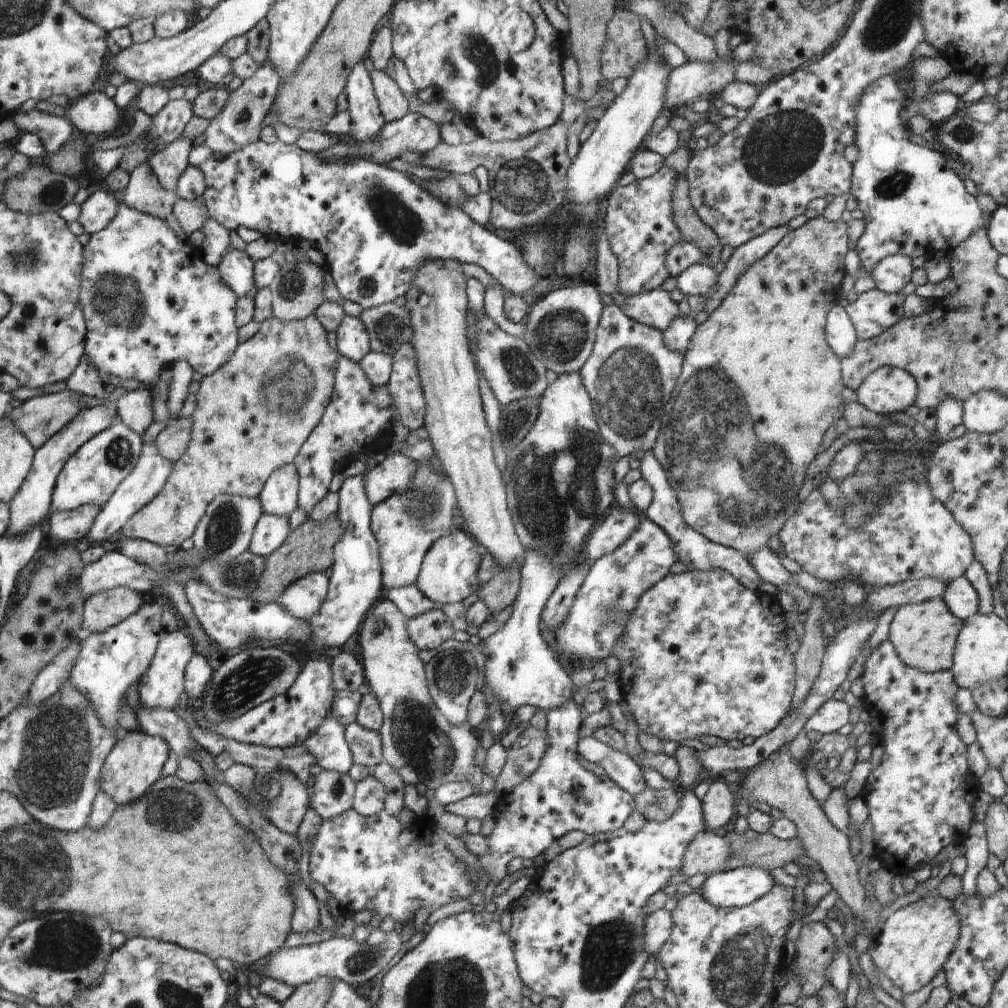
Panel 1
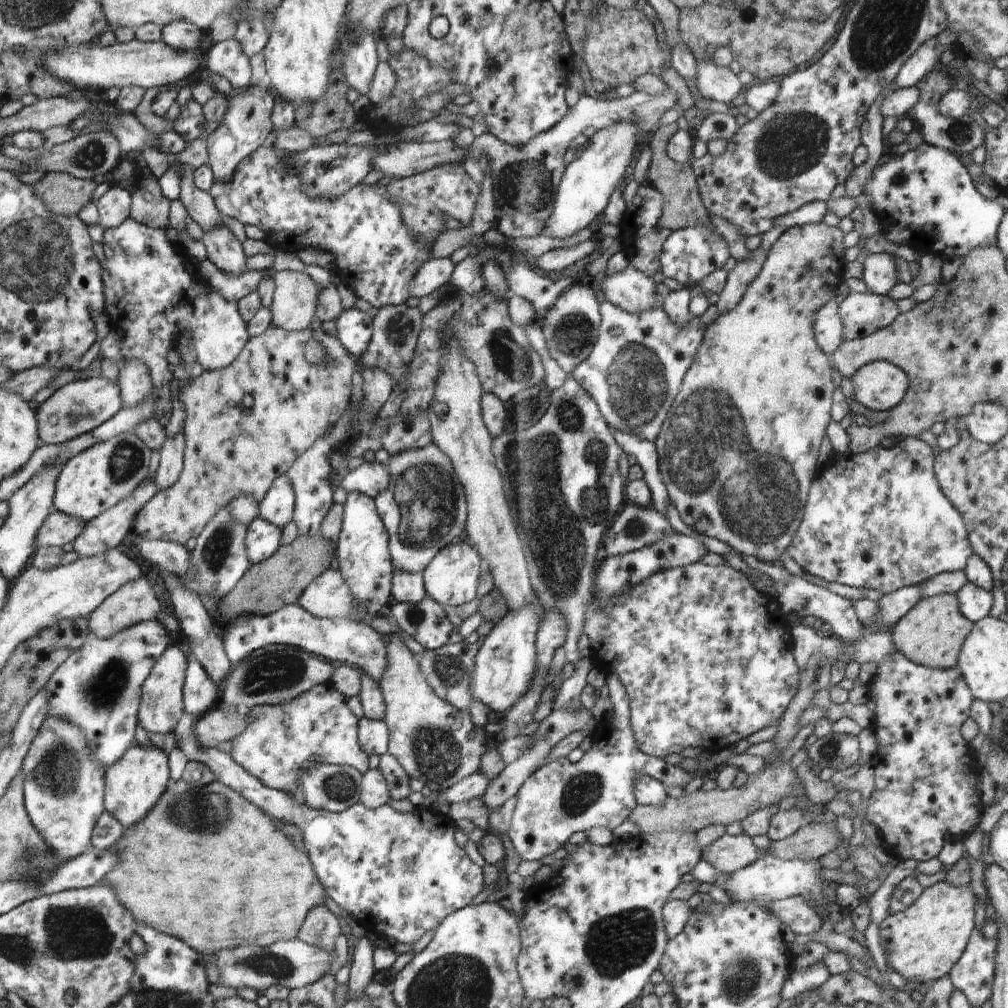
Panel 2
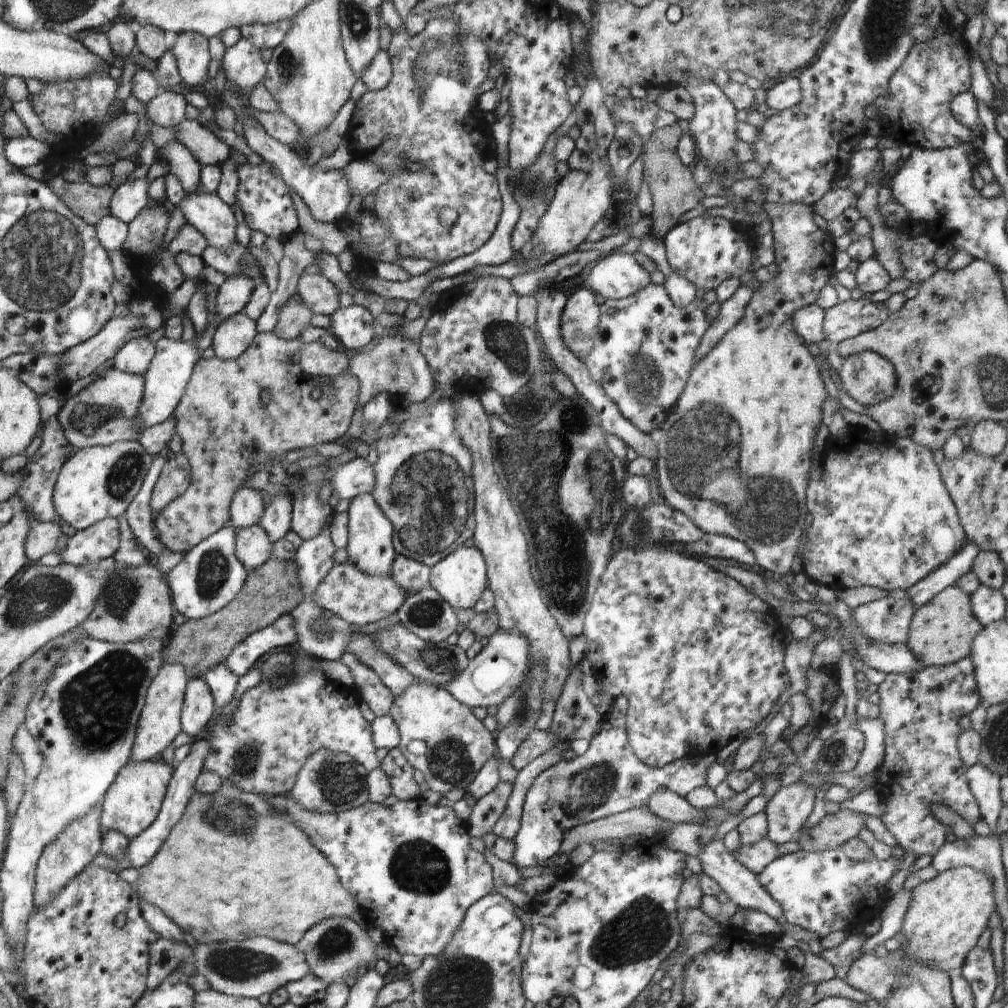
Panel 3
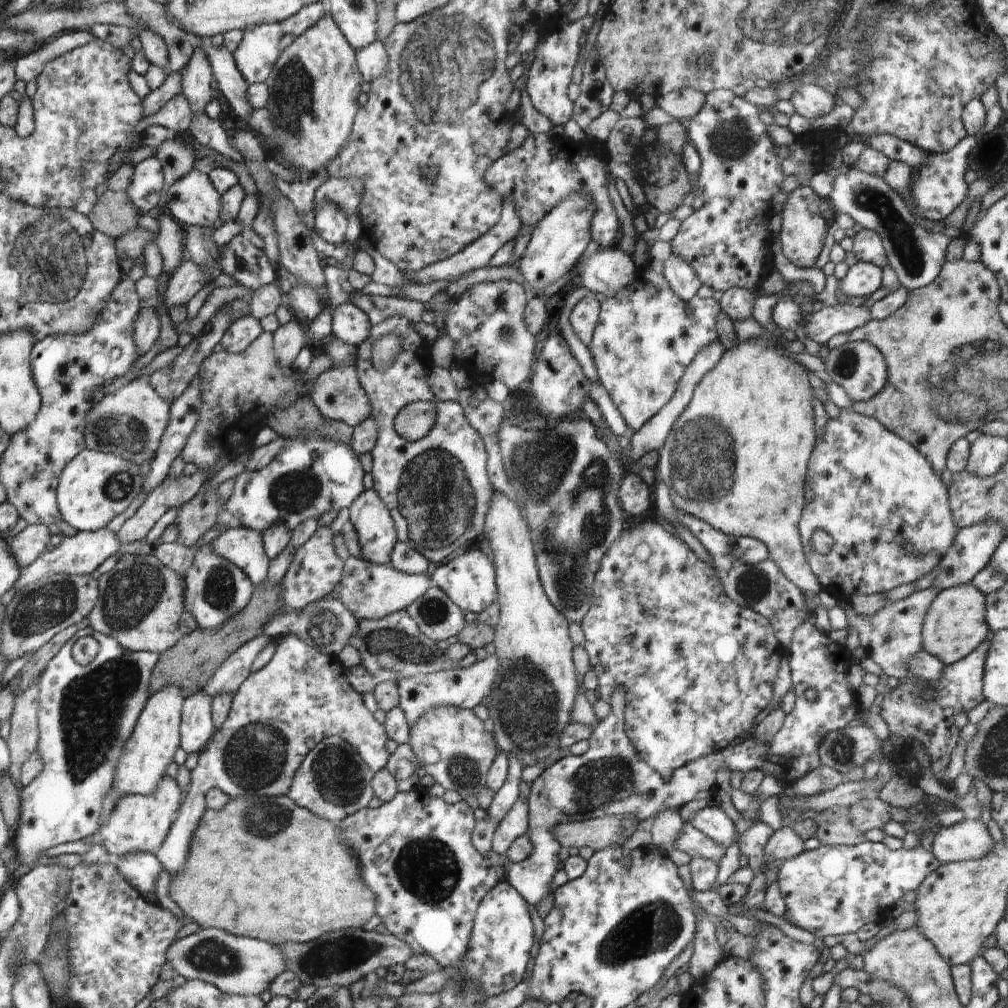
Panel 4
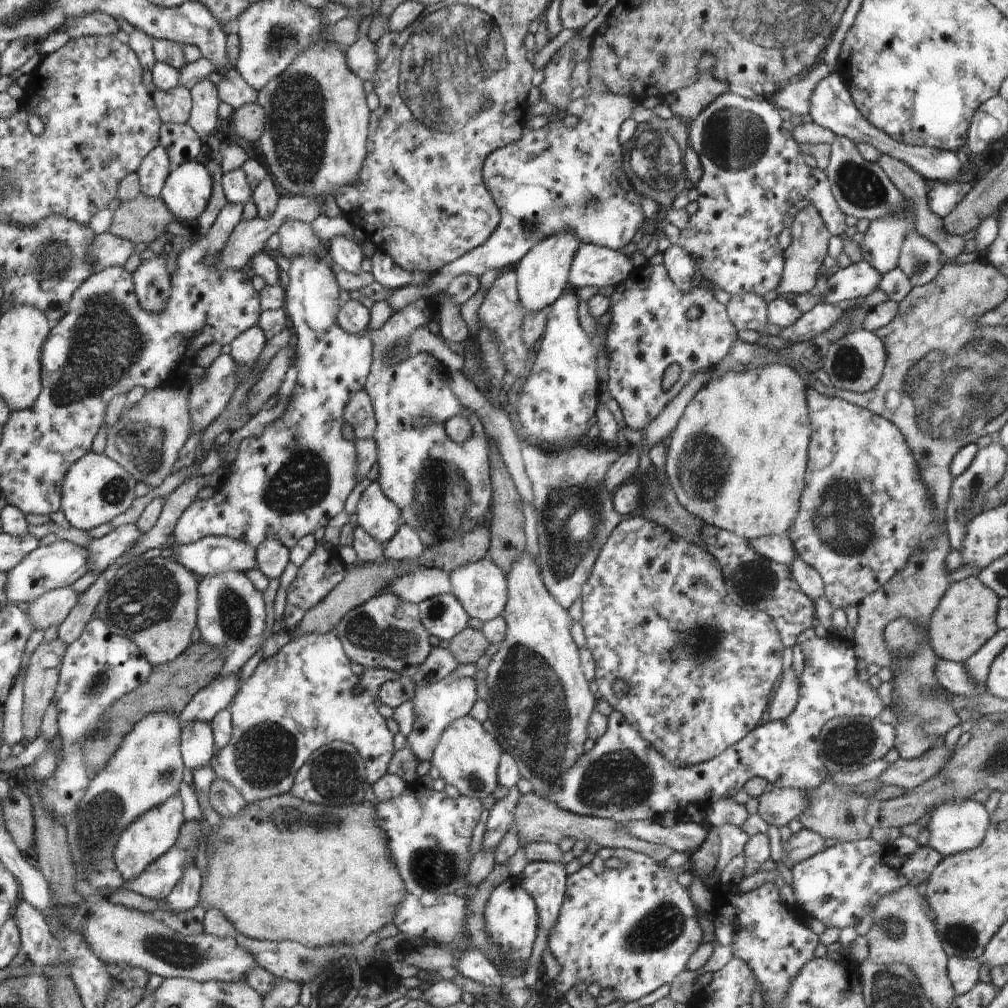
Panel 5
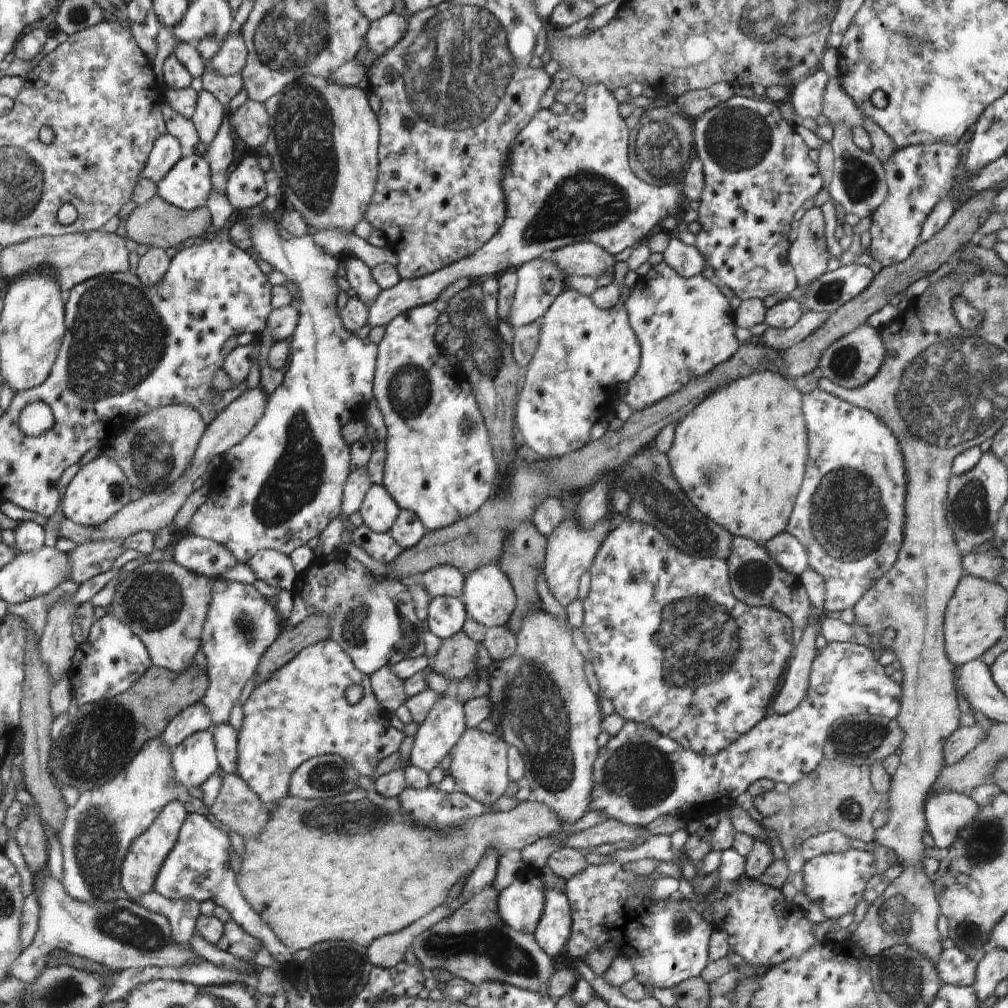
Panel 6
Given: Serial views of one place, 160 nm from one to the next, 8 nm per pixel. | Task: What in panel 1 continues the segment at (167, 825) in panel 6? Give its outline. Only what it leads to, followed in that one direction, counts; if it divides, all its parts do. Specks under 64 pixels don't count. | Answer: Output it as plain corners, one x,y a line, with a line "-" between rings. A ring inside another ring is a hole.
137,728
123,732
120,740
114,745
114,754
106,759
106,774
101,774
101,788
112,797
117,806
129,805
137,800
162,776
162,764
168,756
168,743
158,735
149,735

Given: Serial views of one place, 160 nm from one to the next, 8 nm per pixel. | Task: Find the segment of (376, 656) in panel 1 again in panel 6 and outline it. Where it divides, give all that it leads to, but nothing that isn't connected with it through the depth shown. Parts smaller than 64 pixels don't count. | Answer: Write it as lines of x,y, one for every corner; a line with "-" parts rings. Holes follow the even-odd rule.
466,727
464,734
453,748
450,776
454,779
455,790
470,795
487,808
500,796
504,796
508,786
509,759
508,744
502,737
496,738
494,733
480,732
477,728

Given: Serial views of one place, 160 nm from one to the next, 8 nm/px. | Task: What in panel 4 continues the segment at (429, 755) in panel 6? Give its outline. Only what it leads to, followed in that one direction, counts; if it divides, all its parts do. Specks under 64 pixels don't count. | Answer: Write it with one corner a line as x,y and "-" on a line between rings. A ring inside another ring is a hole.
496,653
476,661
471,666
440,671
437,673
418,673
408,678
398,677
397,687
400,691
399,707
405,711
405,717
411,727
427,710
437,706
455,706
461,709
473,709
476,705
485,703
493,682
497,678
497,670
501,660

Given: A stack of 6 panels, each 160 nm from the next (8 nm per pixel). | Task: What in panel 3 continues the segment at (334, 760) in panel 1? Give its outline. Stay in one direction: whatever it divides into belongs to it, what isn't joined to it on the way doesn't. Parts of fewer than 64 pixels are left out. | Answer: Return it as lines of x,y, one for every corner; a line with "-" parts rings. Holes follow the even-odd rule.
303,663
297,683
278,688
269,680
266,685
251,687
240,698
231,721
224,724
214,721
210,725
213,739
203,770
216,771
224,782
233,782
240,790
268,798
292,793
300,770
306,765
308,758
322,749
347,754
370,772
380,767
381,761
376,758
377,747
373,743
372,727
364,720
358,708
359,700
360,692
355,685
346,686
329,679
325,674
315,671
312,664

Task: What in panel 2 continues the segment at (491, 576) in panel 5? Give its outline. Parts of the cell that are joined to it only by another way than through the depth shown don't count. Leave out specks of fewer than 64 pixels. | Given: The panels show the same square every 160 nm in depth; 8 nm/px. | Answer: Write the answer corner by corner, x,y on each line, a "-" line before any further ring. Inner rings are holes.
469,540
451,542
440,550
432,564
422,572
427,596
448,606
460,606
474,600
477,597
483,566
480,552

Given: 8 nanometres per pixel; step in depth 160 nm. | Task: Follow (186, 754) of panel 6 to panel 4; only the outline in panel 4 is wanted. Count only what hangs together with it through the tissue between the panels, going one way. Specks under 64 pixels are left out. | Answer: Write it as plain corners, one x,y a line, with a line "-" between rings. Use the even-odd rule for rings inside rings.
203,688
185,700
182,713
181,747
188,753
205,750
205,746
213,740
212,700
210,693

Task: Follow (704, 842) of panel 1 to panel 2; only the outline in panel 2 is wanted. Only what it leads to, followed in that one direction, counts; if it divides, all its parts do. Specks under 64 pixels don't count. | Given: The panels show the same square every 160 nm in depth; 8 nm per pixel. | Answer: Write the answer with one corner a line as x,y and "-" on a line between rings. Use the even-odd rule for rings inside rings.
724,833
714,843
703,848
702,858
715,868
717,873
732,874
738,869
748,866
760,857
760,850
744,833
728,835

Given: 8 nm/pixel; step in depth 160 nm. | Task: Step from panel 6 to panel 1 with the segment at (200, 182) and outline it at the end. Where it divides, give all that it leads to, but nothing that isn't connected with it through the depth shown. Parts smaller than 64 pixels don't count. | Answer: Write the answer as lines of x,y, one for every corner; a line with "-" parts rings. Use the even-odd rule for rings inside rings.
232,248
222,257
217,267
230,290
240,298
256,294
255,265
246,251

